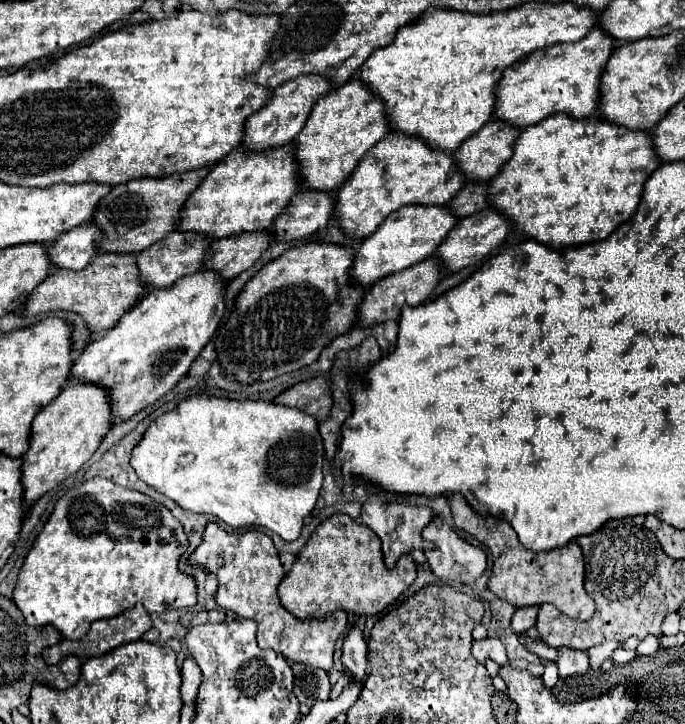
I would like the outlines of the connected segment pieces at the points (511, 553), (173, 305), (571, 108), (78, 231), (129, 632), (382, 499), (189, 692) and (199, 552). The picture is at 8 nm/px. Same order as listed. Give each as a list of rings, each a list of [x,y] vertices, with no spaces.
[[[452,494],[450,498],[452,516],[458,528],[474,534],[492,554],[492,576],[488,580],[488,590],[498,598],[510,602],[512,606],[540,606],[544,602],[554,604],[560,612],[574,620],[590,620],[594,614],[594,600],[584,590],[584,558],[576,540],[568,542],[562,548],[548,552],[536,552],[524,548],[514,532],[514,528],[494,516],[478,516],[462,494]]]
[[[200,270],[180,278],[172,288],[148,292],[122,316],[120,324],[84,348],[72,364],[70,378],[104,388],[112,410],[112,426],[128,422],[134,414],[156,404],[186,376],[190,364],[220,324],[224,288],[226,280],[216,272]]]
[[[592,28],[574,44],[554,44],[518,60],[504,70],[496,86],[494,116],[512,126],[516,124],[516,128],[538,124],[554,112],[564,112],[576,120],[590,118],[596,112],[596,76],[600,76],[600,68],[604,68],[604,60],[608,60],[614,46]]]
[[[94,224],[76,226],[64,232],[56,242],[46,246],[46,254],[50,262],[58,268],[80,270],[86,268],[88,260],[96,254],[96,246],[102,232],[94,228]]]
[[[138,604],[136,608],[122,612],[116,618],[92,622],[88,634],[80,642],[72,642],[66,646],[68,654],[74,654],[82,660],[104,656],[106,652],[118,648],[120,644],[136,642],[152,628],[150,614]]]
[[[372,494],[364,502],[360,518],[368,528],[372,528],[378,534],[378,538],[382,542],[384,562],[386,562],[388,568],[394,568],[398,556],[412,552],[422,542],[420,532],[432,520],[432,510],[428,506],[416,506],[416,504],[408,504],[408,502],[386,500],[386,496],[382,496],[382,494]]]
[[[188,656],[182,664],[182,688],[180,688],[184,706],[194,706],[200,682],[202,682],[202,670],[196,664],[196,660],[192,656]]]
[[[208,524],[200,546],[190,554],[190,562],[202,566],[206,572],[218,578],[216,604],[242,618],[254,618],[258,622],[256,640],[260,648],[272,648],[280,652],[288,662],[300,662],[306,666],[330,670],[336,638],[348,628],[348,616],[344,610],[324,616],[324,620],[296,620],[278,600],[276,588],[284,578],[278,552],[272,540],[258,530],[244,534],[224,532],[218,524]]]

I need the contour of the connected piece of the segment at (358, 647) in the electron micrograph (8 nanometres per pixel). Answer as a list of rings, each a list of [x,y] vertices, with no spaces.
[[[354,624],[350,632],[344,636],[344,654],[342,654],[342,664],[354,680],[366,678],[366,664],[368,664],[366,654],[368,644],[364,640],[364,632],[358,624]]]

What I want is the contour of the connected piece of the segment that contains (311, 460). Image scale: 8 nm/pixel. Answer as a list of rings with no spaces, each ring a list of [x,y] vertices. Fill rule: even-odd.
[[[204,394],[190,396],[176,410],[162,414],[132,450],[132,468],[138,478],[182,508],[218,516],[232,528],[266,526],[288,542],[300,536],[304,518],[316,506],[322,486],[322,464],[324,448],[320,442],[318,458],[318,422],[312,416],[274,402],[240,402]]]

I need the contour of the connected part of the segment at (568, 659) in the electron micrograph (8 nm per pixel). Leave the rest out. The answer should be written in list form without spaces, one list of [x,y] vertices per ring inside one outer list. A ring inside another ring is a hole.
[[[560,648],[556,664],[560,668],[560,678],[572,674],[584,674],[590,668],[588,654],[574,648]]]

